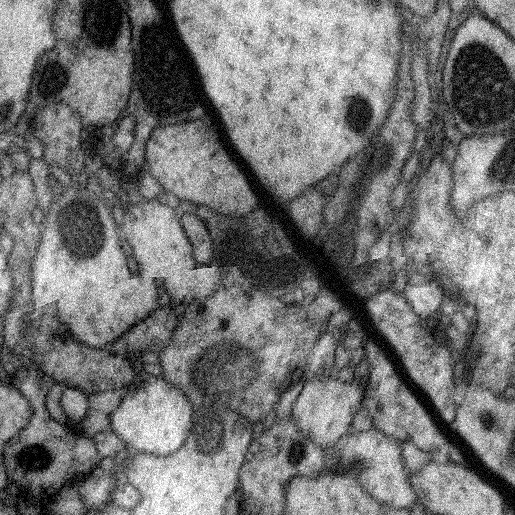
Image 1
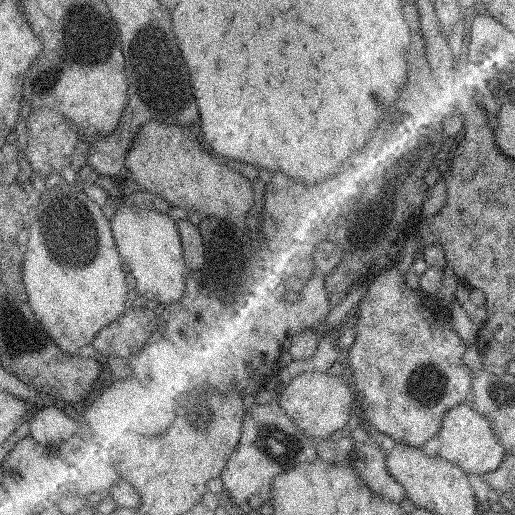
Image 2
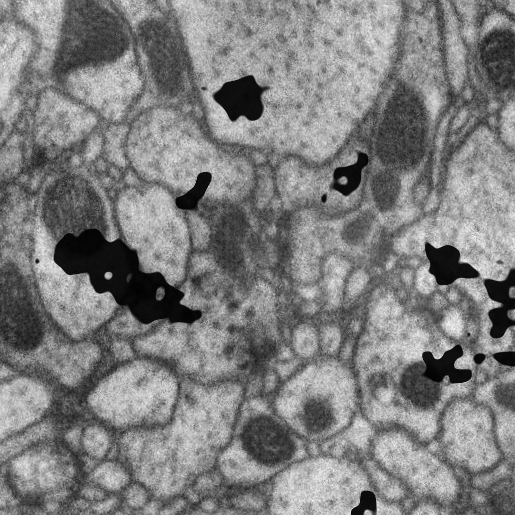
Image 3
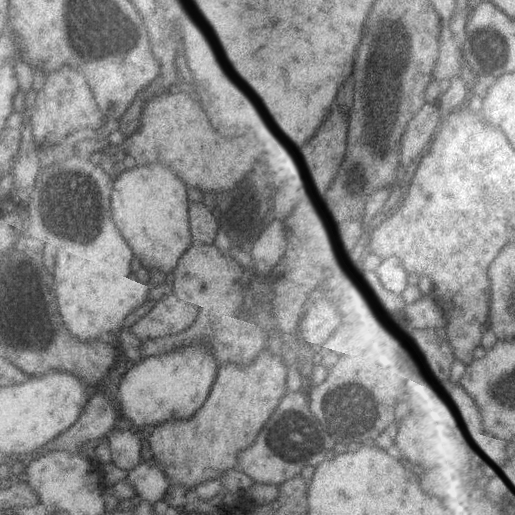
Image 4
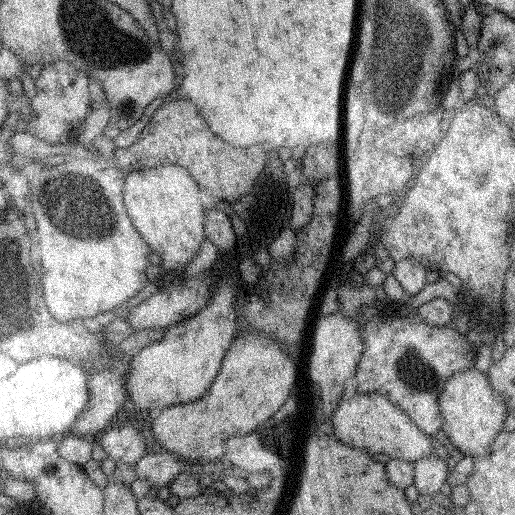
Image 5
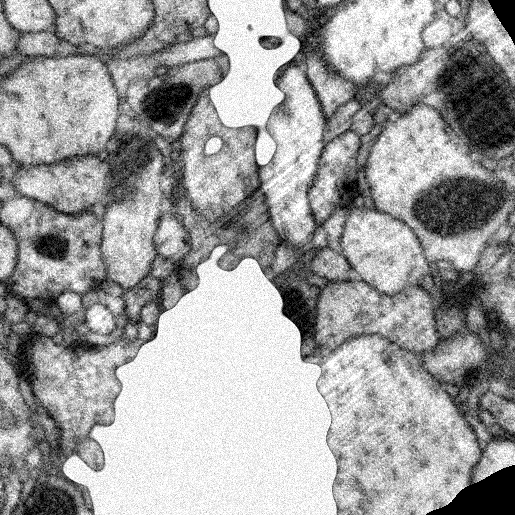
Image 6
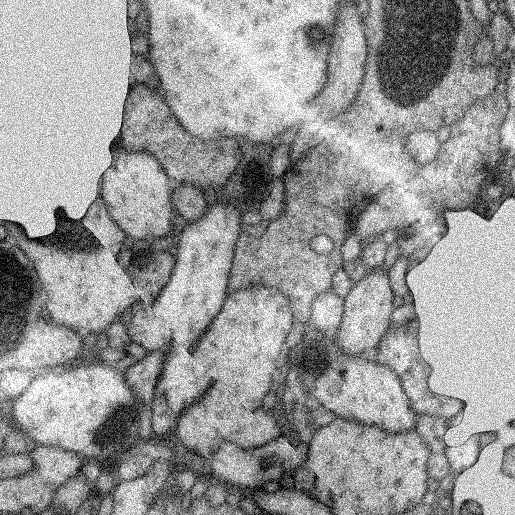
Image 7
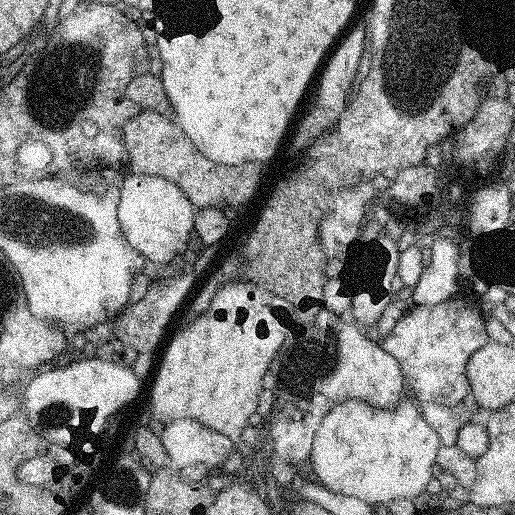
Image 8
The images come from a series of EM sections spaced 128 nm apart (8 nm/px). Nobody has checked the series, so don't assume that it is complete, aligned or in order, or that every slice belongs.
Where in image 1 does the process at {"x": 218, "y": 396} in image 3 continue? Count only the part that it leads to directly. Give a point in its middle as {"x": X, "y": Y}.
{"x": 178, "y": 495}

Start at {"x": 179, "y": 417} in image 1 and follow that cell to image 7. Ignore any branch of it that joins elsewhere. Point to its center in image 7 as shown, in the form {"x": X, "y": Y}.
{"x": 206, "y": 255}

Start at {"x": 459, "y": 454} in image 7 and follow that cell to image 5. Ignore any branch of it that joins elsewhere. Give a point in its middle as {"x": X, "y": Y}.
{"x": 429, "y": 473}

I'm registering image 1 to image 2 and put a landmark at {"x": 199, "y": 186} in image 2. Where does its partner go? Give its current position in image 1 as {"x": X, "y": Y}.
{"x": 208, "y": 171}

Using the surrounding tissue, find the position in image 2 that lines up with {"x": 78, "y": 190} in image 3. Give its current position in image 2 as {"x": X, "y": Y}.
{"x": 70, "y": 197}

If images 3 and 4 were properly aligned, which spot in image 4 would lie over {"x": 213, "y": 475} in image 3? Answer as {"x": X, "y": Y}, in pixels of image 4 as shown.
{"x": 237, "y": 482}

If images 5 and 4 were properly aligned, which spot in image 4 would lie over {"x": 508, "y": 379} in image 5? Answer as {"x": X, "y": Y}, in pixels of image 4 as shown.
{"x": 490, "y": 376}

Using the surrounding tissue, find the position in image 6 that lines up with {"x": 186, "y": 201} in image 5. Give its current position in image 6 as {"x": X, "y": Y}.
{"x": 365, "y": 264}

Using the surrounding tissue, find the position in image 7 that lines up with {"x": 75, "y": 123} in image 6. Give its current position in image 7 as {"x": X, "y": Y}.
{"x": 345, "y": 459}

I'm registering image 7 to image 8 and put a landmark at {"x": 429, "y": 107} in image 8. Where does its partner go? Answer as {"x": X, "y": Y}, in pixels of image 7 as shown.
{"x": 426, "y": 108}

